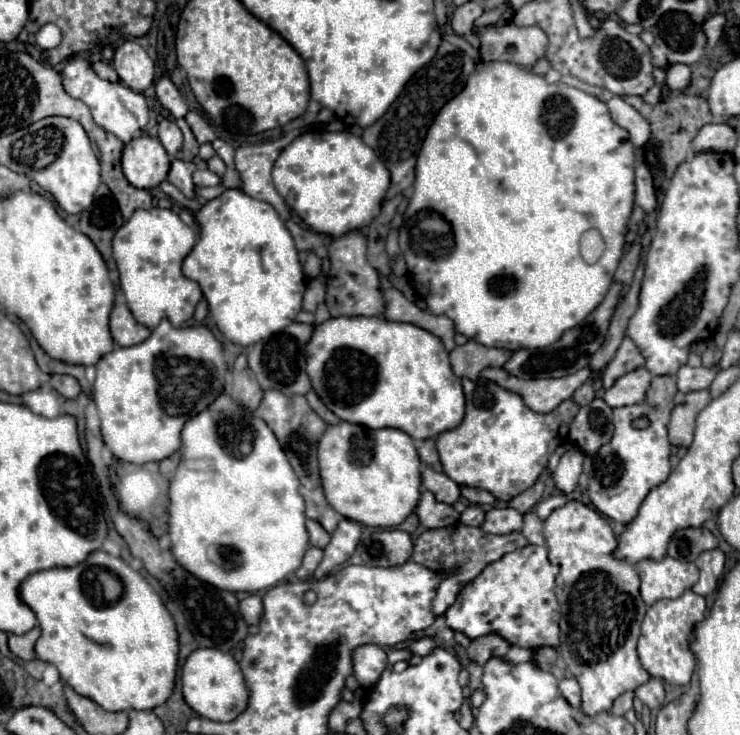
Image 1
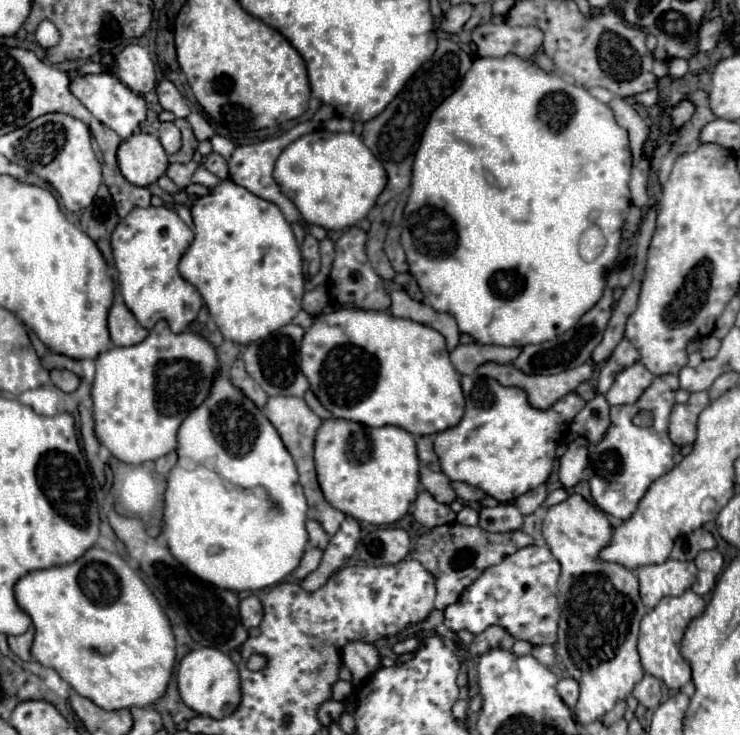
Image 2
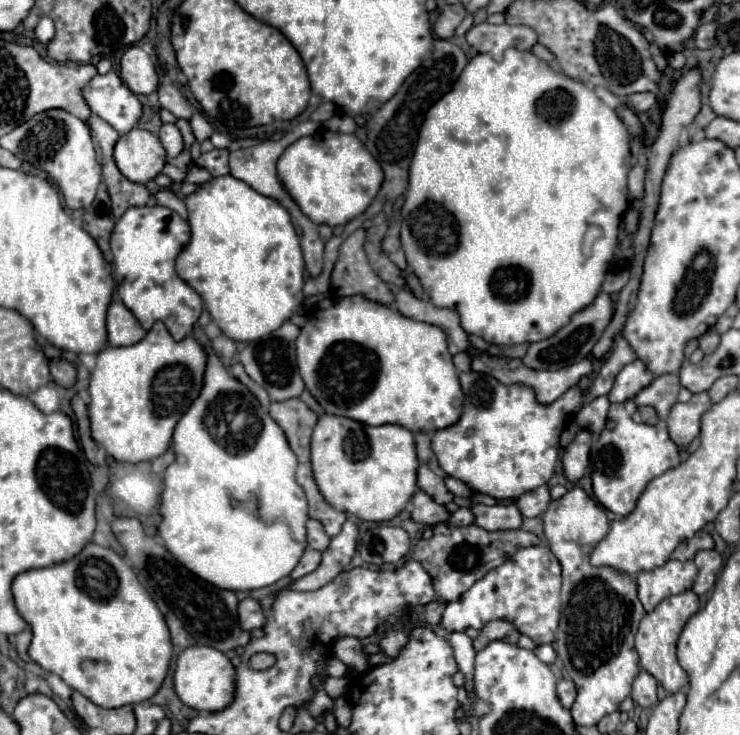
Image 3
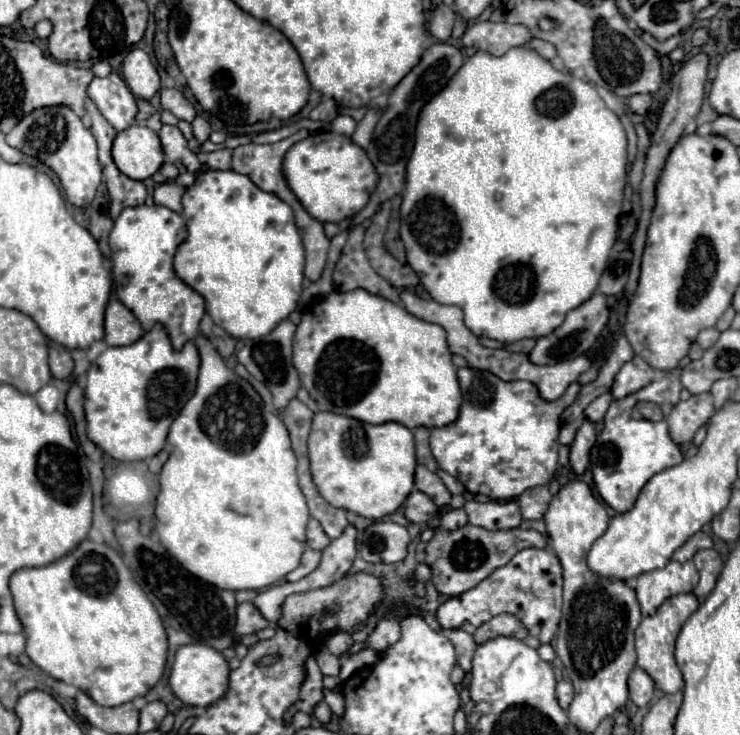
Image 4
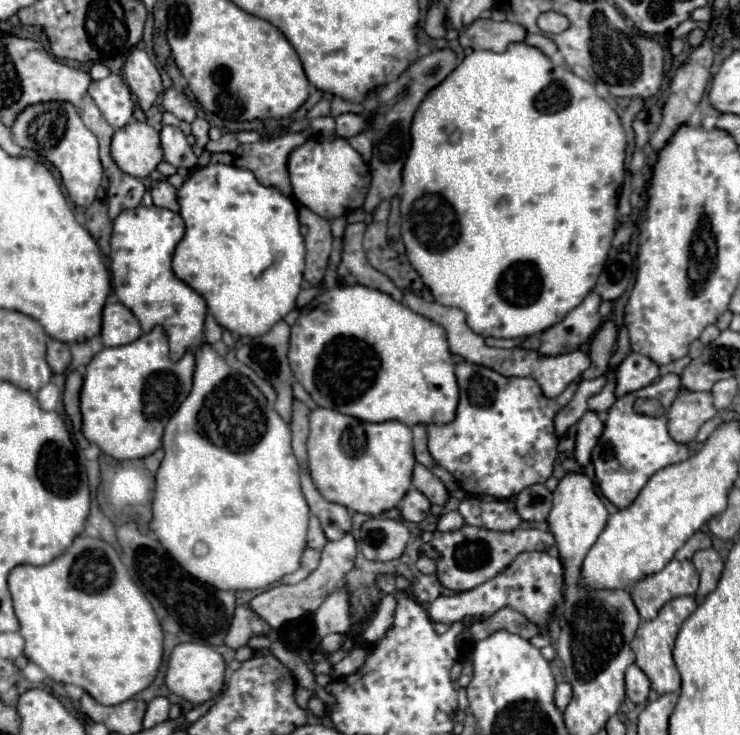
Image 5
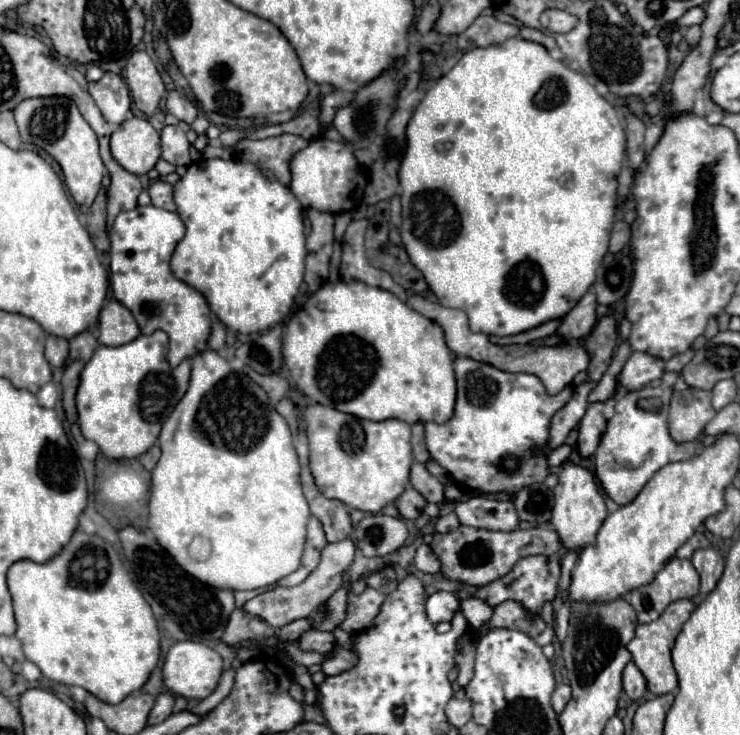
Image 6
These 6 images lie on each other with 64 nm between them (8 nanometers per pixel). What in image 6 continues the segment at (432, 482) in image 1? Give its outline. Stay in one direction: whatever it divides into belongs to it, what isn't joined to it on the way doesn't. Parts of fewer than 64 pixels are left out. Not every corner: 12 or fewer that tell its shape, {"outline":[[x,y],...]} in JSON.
{"outline":[[412,464],[410,484],[434,504],[442,504],[444,484],[424,464]]}

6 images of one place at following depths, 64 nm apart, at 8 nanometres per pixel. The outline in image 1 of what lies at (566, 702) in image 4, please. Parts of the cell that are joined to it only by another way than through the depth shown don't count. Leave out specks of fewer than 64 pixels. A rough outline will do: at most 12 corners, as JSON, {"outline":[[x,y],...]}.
{"outline":[[574,678],[560,682],[560,692],[574,708],[580,708],[580,684]]}

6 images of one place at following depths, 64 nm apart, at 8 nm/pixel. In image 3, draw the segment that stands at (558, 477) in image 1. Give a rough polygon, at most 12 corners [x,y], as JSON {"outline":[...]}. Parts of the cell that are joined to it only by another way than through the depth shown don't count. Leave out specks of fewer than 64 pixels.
{"outline":[[580,430],[562,454],[564,476],[578,482],[588,466],[592,434]]}

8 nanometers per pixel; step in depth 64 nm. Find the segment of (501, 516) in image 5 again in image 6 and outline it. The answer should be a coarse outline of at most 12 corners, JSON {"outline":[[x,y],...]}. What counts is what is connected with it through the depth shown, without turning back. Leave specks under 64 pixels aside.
{"outline":[[472,496],[454,510],[464,526],[518,528],[512,500]]}

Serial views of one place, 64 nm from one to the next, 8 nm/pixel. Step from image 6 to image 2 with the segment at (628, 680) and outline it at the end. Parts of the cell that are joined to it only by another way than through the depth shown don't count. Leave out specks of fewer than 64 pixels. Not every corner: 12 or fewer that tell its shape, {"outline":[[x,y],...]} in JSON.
{"outline":[[650,674],[636,684],[634,696],[646,708],[662,702],[662,682]]}

